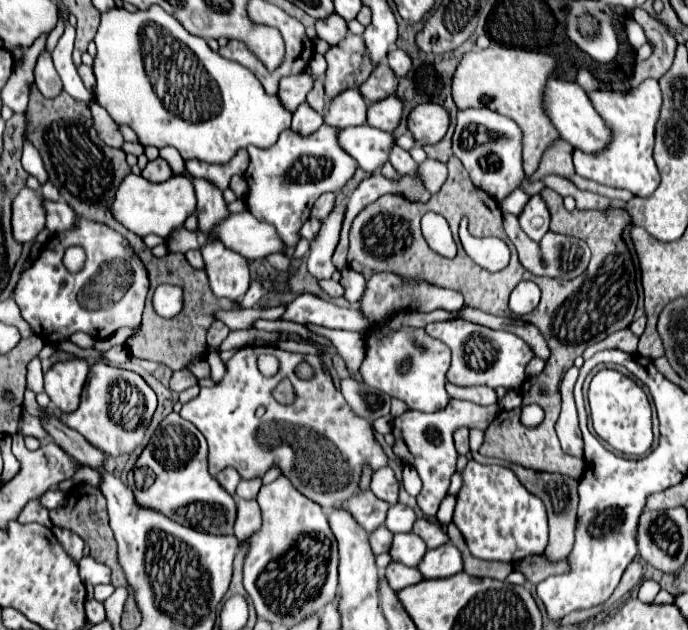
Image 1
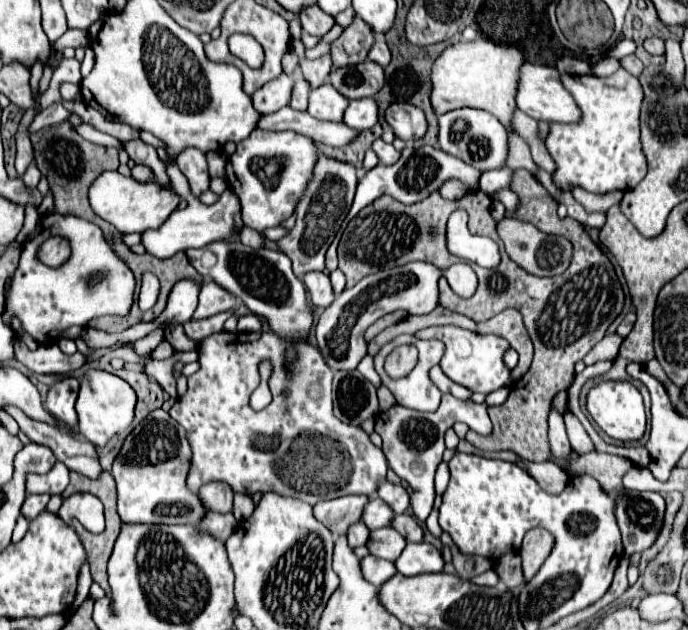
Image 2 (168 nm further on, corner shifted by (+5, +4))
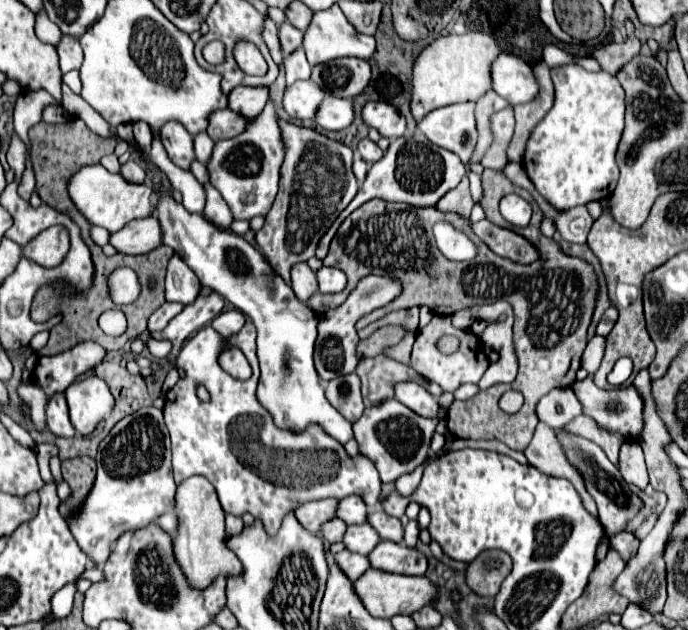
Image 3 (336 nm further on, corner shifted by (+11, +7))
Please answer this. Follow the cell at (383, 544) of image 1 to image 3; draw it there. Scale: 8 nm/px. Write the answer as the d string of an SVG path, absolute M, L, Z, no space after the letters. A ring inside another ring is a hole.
M334 517L334 519L326 521L326 523L320 527L320 537L322 537L324 541L328 541L328 543L336 543L336 541L342 541L344 529L346 529L344 521L340 521L340 519Z

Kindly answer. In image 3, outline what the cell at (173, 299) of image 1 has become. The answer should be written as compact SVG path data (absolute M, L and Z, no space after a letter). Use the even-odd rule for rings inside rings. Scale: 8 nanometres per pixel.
M120 267L114 269L108 277L108 295L116 305L128 305L138 297L138 277L132 269L128 267Z

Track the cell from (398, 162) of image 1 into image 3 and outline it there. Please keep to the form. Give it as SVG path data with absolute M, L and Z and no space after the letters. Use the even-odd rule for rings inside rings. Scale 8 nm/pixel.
M362 139L362 141L358 143L358 153L360 153L360 157L362 157L368 165L376 163L376 161L384 155L384 151L382 151L374 141L370 141L370 139Z

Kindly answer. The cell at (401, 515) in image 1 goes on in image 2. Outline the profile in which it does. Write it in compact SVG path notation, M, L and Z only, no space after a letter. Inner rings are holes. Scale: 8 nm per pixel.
M372 498L370 504L366 504L366 512L362 514L362 522L372 530L390 526L392 518L394 518L394 510L380 498Z

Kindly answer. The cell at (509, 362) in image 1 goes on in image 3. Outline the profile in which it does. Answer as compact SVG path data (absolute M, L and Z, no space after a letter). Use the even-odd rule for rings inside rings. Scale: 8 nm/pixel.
M434 315L434 319L422 327L416 335L416 343L414 343L414 349L412 349L412 367L416 369L416 373L420 373L426 381L432 381L432 383L438 383L442 387L442 391L456 391L460 385L464 383L478 383L480 377L484 375L484 369L488 369L488 359L486 355L482 353L480 345L476 349L470 349L470 343L480 343L476 339L476 335L466 329L466 331L460 331L460 329L454 329L452 323L450 323L450 317L446 315ZM442 335L460 335L460 351L454 353L454 355L442 355L438 349L436 349L436 341L442 337Z

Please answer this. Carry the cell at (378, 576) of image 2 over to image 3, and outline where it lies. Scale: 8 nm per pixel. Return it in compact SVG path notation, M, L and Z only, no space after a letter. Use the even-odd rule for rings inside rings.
M342 549L340 553L336 553L334 561L350 581L356 581L356 577L360 577L366 569L370 569L366 557L360 557L356 553L348 553L348 549Z

